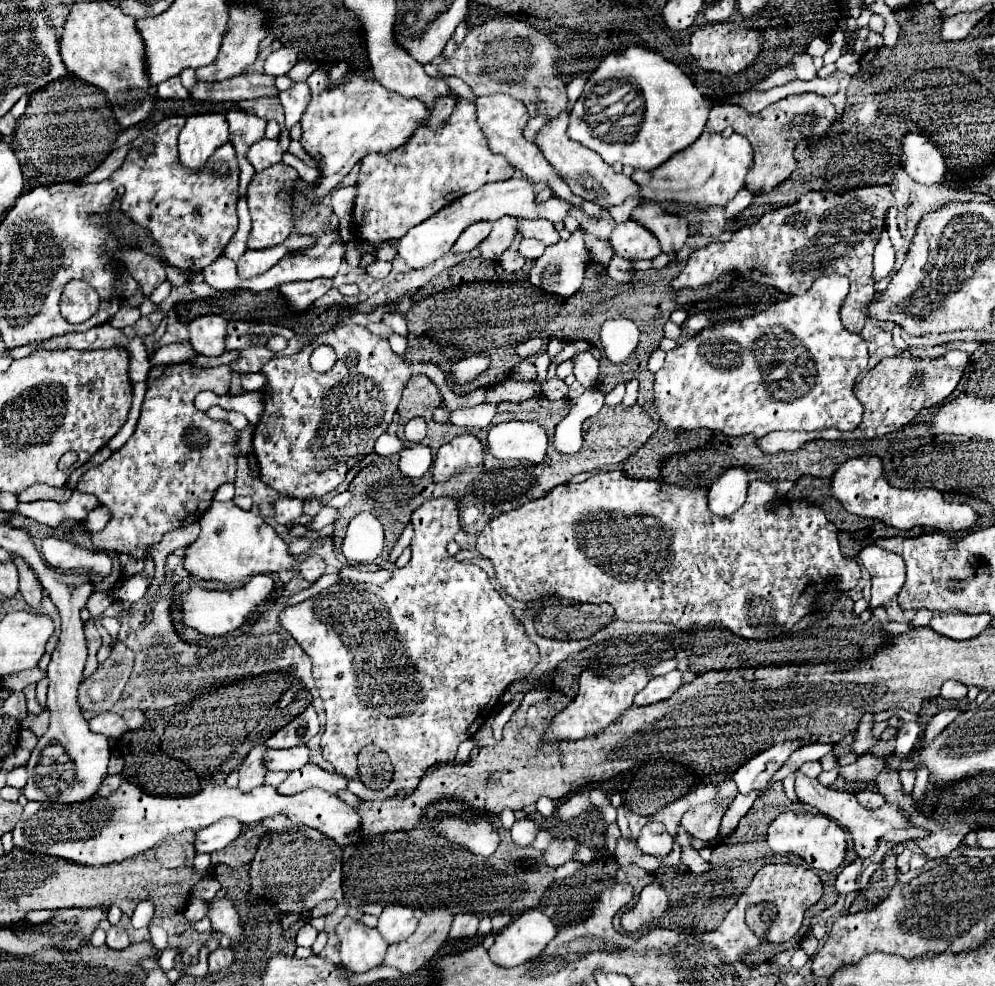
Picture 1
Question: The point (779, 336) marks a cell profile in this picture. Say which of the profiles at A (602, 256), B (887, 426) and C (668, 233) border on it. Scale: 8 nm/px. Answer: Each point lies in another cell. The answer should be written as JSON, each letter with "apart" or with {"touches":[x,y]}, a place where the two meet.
{"A":"apart","B":{"touches":[828,427]},"C":"apart"}

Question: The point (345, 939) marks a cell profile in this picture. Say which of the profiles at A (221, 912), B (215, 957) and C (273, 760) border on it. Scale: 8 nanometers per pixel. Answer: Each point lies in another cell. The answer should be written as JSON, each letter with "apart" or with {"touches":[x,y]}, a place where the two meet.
{"A":"apart","B":"apart","C":"apart"}

